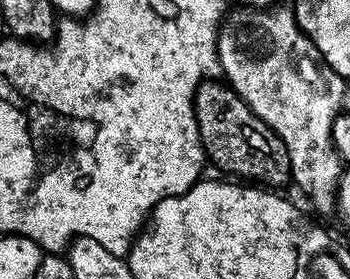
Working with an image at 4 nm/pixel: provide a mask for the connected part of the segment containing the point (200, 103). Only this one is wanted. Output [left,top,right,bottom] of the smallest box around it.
[195,79,291,191]

